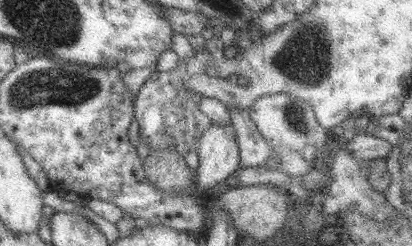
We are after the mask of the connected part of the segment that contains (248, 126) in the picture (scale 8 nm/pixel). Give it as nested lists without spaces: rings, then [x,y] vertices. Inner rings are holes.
[[[233,106],[230,109],[232,124],[238,136],[240,144],[240,167],[257,167],[273,157],[272,146],[263,138],[252,119],[250,110],[238,109]]]

